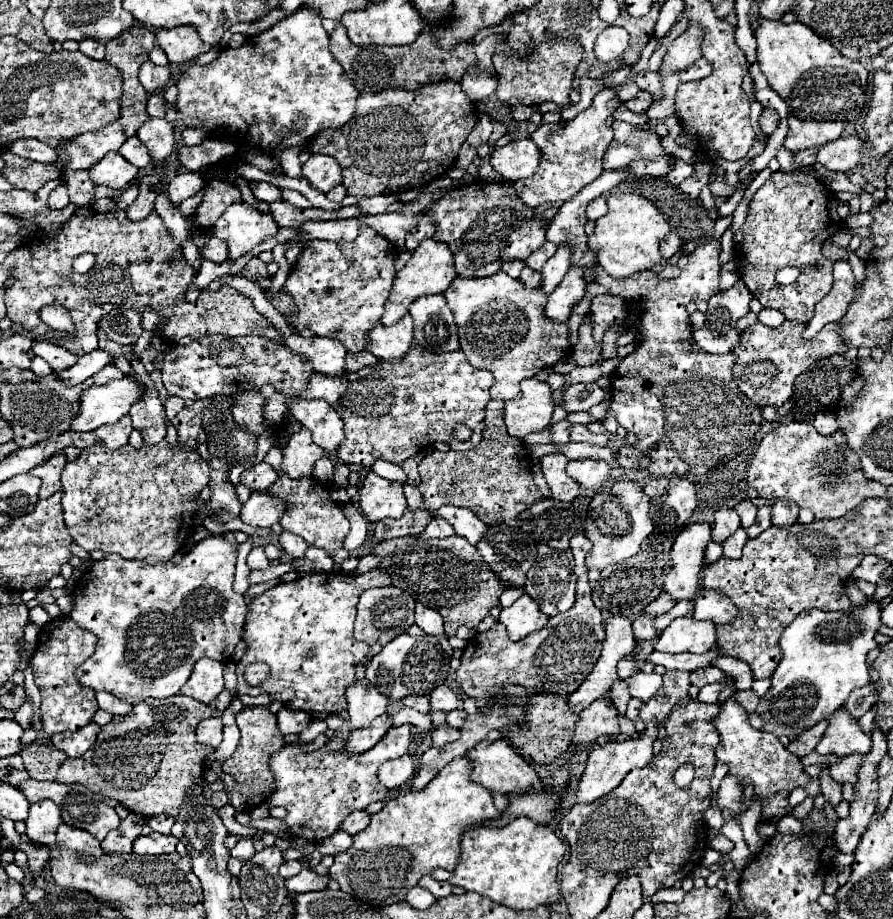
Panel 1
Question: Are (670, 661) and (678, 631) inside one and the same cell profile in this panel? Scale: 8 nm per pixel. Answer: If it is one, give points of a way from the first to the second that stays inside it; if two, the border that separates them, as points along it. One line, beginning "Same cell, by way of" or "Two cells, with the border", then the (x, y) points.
Two cells, with the border (652, 650), (659, 650), (663, 653), (667, 652), (672, 654), (703, 654), (709, 652), (711, 649), (715, 649)

